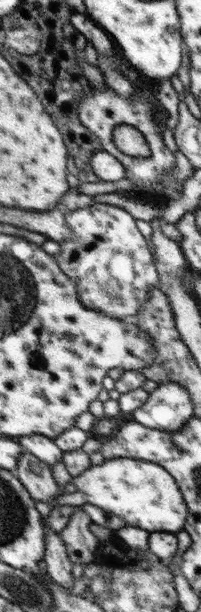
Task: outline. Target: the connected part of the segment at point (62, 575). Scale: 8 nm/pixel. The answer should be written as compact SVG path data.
M46 519L45 529L48 529L48 551L45 552L45 561L48 565L47 572L55 583L69 591L73 587L73 583L75 583L71 573L73 563L69 561L65 543L61 539L61 533L52 531Z

